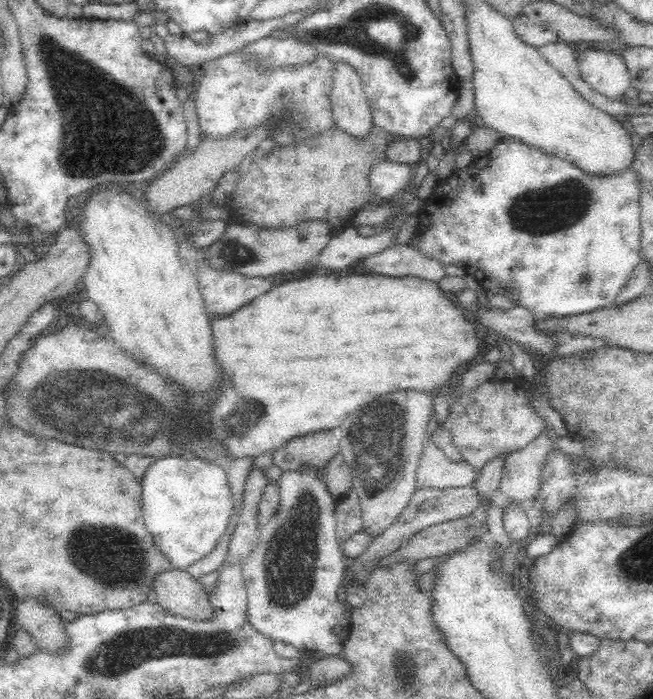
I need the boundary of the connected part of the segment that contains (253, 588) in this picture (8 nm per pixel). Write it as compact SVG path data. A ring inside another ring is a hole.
M309 460L298 464L296 468L282 471L280 483L280 509L259 531L256 545L250 551L242 572L246 579L249 594L248 614L251 623L264 634L269 634L274 640L282 640L292 644L299 651L316 650L324 652L325 656L340 655L345 640L335 630L344 623L343 605L338 602L338 588L346 585L346 559L342 545L336 536L336 519L334 518L335 498L332 497L323 477L320 467L311 464Z

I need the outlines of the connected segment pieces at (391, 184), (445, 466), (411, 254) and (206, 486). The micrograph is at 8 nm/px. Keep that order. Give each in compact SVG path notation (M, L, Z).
M386 159L376 163L369 172L371 189L379 196L389 200L401 192L413 178L415 165Z
M427 441L417 466L417 488L470 486L477 482L475 467L468 461L452 461L434 442Z
M392 244L368 258L360 260L360 270L372 275L384 276L423 276L434 282L446 276L446 268L418 253L408 245Z
M171 456L155 458L140 478L144 518L148 530L154 534L158 548L172 561L174 568L183 568L198 558L204 558L224 534L228 520L233 514L233 495L224 466L194 456Z

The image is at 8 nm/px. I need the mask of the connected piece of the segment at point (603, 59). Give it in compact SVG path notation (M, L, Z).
M588 49L577 52L582 78L608 98L616 99L626 88L632 86L625 58L619 52Z

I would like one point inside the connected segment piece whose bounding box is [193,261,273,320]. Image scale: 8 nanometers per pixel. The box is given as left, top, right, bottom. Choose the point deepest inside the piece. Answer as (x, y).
(224, 293)

